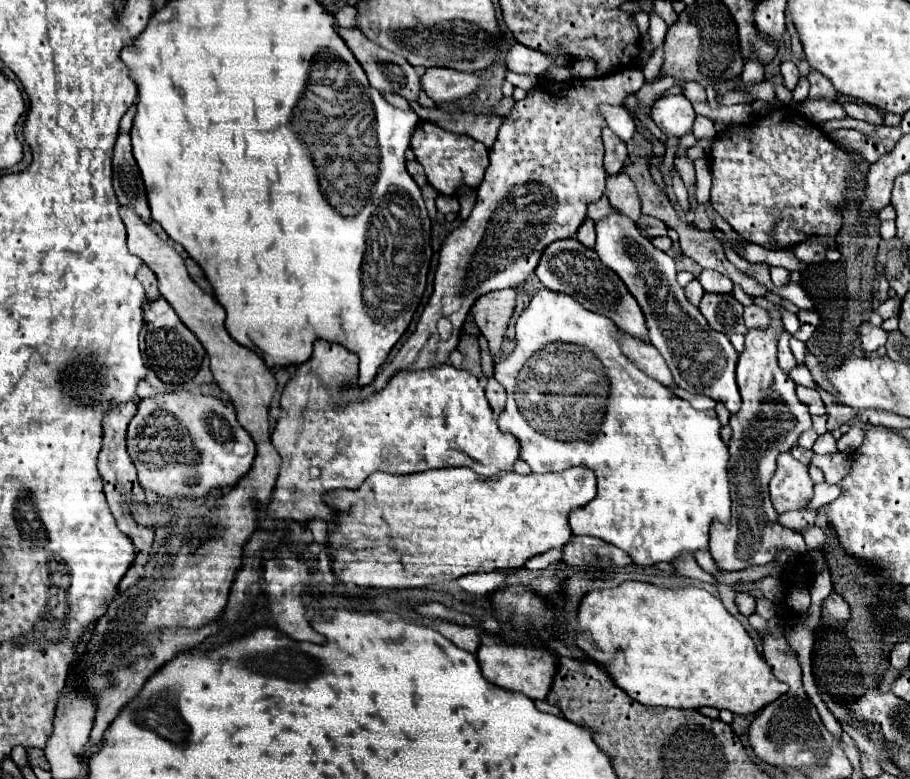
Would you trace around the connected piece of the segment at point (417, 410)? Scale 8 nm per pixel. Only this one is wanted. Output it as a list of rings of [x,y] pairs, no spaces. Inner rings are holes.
[[[317,340],[311,360],[301,364],[297,376],[287,382],[281,394],[281,418],[271,434],[273,446],[281,456],[281,468],[273,498],[269,506],[263,506],[267,514],[297,522],[309,518],[331,520],[335,512],[321,500],[321,494],[337,488],[359,488],[363,480],[377,470],[387,474],[415,474],[433,468],[467,466],[479,476],[495,476],[501,470],[513,470],[513,464],[519,460],[519,440],[499,430],[485,390],[473,374],[449,364],[421,372],[399,372],[389,380],[385,390],[361,402],[353,402],[351,390],[347,390],[347,384],[355,382],[355,378],[357,356],[349,354],[349,350],[339,344]],[[343,400],[349,400],[349,404],[341,406]],[[313,466],[321,470],[319,478],[309,476],[309,468]]]

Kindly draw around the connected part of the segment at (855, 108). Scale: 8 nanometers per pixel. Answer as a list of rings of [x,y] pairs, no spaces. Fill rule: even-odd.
[[[843,104],[843,110],[847,112],[847,116],[851,116],[855,120],[863,120],[863,122],[869,122],[873,126],[883,124],[883,114],[873,106],[867,106],[867,104]]]

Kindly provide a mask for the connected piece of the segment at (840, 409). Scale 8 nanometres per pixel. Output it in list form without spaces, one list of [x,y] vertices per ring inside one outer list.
[[[817,387],[817,391],[826,406],[826,413],[829,417],[826,424],[828,432],[838,429],[845,423],[850,426],[860,426],[863,430],[869,430],[869,428],[871,428],[871,424],[865,424],[865,422],[861,422],[861,420],[857,418],[857,416],[859,416],[859,410],[836,403],[834,397],[823,390],[823,388]]]

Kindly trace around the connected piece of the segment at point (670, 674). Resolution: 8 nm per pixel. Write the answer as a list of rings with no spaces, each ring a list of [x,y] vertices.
[[[625,582],[617,588],[589,592],[579,608],[577,636],[577,644],[587,656],[599,660],[597,664],[613,676],[613,682],[643,706],[667,706],[679,710],[711,706],[747,716],[763,710],[787,692],[787,686],[773,676],[741,622],[725,610],[719,598],[701,588],[667,590],[645,582]]]

